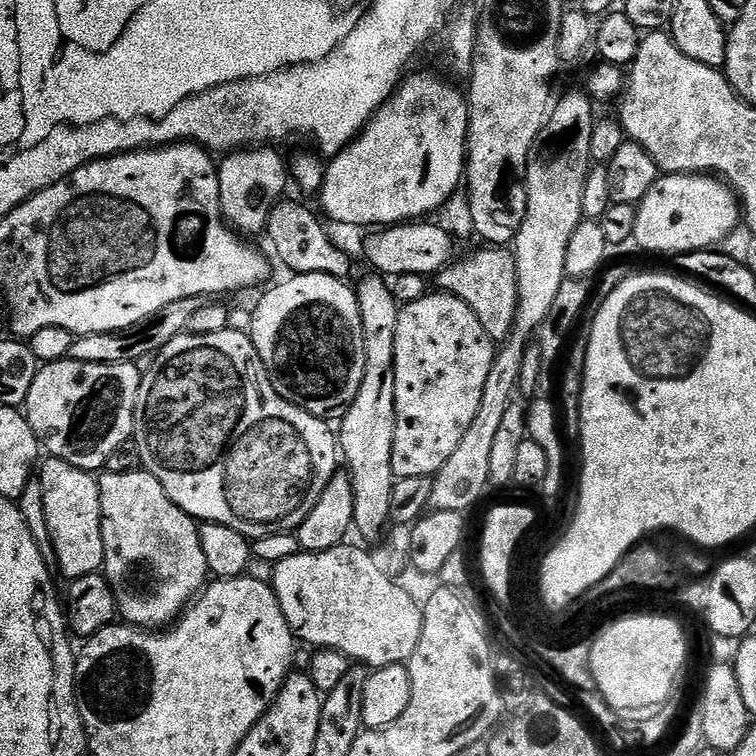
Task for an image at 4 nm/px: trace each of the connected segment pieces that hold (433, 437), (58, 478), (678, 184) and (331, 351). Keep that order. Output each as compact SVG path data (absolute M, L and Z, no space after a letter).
M436 290L401 307L398 314L398 330L394 333L396 429L394 430L392 469L397 480L402 478L422 478L423 476L435 477L436 473L442 470L442 466L446 466L446 462L450 462L450 454L454 454L454 450L458 450L458 442L462 442L466 430L470 430L470 422L474 422L474 414L478 414L478 405L482 402L482 390L486 390L486 377L490 375L490 370L496 365L497 351L497 345L490 338L490 334L486 334L486 330L482 330L482 322L478 322L478 314L474 314L474 310L470 310L470 306L466 306L466 302L462 302L456 296L453 296L451 292Z
M55 458L45 459L39 465L38 477L59 575L68 576L67 579L73 581L91 572L100 572L104 567L104 543L99 479L78 466L70 466L70 462Z
M664 174L650 186L636 209L636 225L632 240L644 252L702 252L715 249L736 227L741 227L742 209L735 192L723 179L712 174Z
M292 274L287 278L257 302L250 335L274 390L286 402L315 416L329 418L335 412L343 413L358 398L366 374L366 346L356 289L351 283L326 274Z

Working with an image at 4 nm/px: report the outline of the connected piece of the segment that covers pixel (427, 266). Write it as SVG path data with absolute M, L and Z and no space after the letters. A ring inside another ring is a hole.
M405 222L381 227L373 236L364 240L364 256L373 264L375 271L385 278L395 278L406 274L418 274L425 278L439 274L453 263L457 255L456 244L444 228L432 222Z

